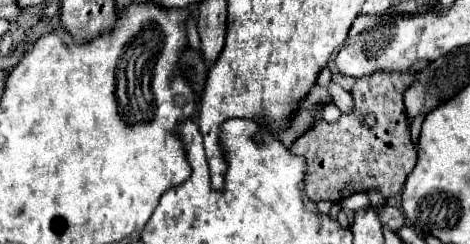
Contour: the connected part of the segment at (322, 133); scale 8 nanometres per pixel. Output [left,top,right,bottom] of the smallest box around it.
[290,70,416,203]

